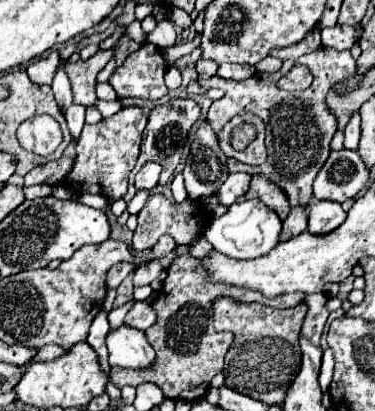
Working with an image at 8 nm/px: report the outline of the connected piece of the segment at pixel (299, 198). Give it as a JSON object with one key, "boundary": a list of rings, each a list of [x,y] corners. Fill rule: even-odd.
{"boundary":[[[318,48],[316,52],[310,52],[310,54],[304,54],[298,58],[298,62],[294,60],[286,60],[284,66],[278,70],[278,72],[272,72],[272,74],[254,74],[252,78],[248,80],[226,80],[226,78],[220,78],[220,76],[212,76],[208,80],[202,80],[202,86],[212,86],[212,88],[220,88],[224,90],[224,96],[220,100],[214,100],[210,110],[208,110],[208,122],[212,126],[212,130],[218,134],[226,122],[230,122],[236,114],[242,114],[242,112],[250,112],[250,114],[256,114],[264,120],[266,124],[266,148],[268,148],[268,158],[262,166],[248,166],[248,164],[242,164],[234,158],[228,158],[228,170],[230,172],[248,172],[248,174],[266,174],[270,180],[276,180],[276,184],[290,196],[290,206],[308,206],[310,198],[312,198],[312,182],[314,182],[314,176],[320,172],[322,164],[326,162],[328,154],[330,154],[330,140],[336,132],[336,124],[334,124],[334,116],[330,116],[328,108],[326,108],[326,92],[336,84],[336,82],[342,82],[342,80],[348,80],[356,74],[356,60],[350,56],[350,50],[334,50],[334,48]],[[294,64],[304,64],[308,66],[310,70],[314,70],[314,82],[310,84],[310,88],[302,90],[302,92],[286,92],[286,90],[280,90],[278,88],[278,80],[294,66]]]}

